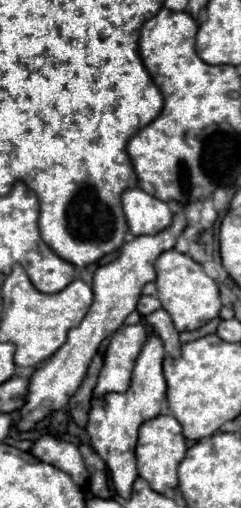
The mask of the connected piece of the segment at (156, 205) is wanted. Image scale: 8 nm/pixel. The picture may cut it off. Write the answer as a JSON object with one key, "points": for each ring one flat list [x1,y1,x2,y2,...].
{"points":[[141,188,125,190,121,200,123,200,129,232,133,236,157,234,173,224,173,210,169,208,169,204,157,200,155,196,149,196]]}

